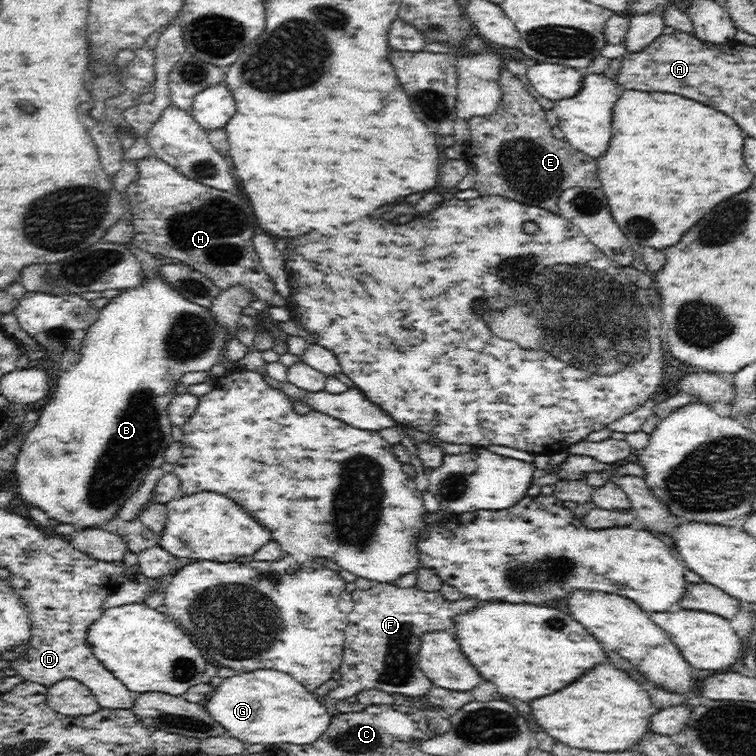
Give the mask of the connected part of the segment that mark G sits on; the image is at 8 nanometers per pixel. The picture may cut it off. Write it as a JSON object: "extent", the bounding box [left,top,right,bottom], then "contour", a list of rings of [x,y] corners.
{"extent":[203,670,333,745],"contour":[[[254,670],[226,678],[216,688],[208,704],[203,705],[212,714],[212,718],[230,732],[230,736],[242,742],[305,745],[318,740],[329,728],[333,717],[318,700],[288,673]]]}

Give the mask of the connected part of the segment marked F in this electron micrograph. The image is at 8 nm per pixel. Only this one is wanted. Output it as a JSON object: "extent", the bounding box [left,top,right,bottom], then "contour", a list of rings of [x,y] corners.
{"extent":[325,583,477,703],"contour":[[[378,583],[367,590],[356,588],[351,592],[351,598],[354,606],[348,615],[345,628],[342,662],[335,677],[336,687],[325,695],[328,702],[333,703],[356,696],[361,690],[368,689],[380,689],[391,695],[400,693],[409,698],[424,696],[431,689],[432,682],[422,672],[419,665],[422,635],[439,630],[454,633],[454,616],[458,616],[462,612],[470,612],[477,606],[477,601],[472,598],[450,602],[443,598],[439,590],[426,592],[417,585],[404,588],[394,585],[394,583]]]}

